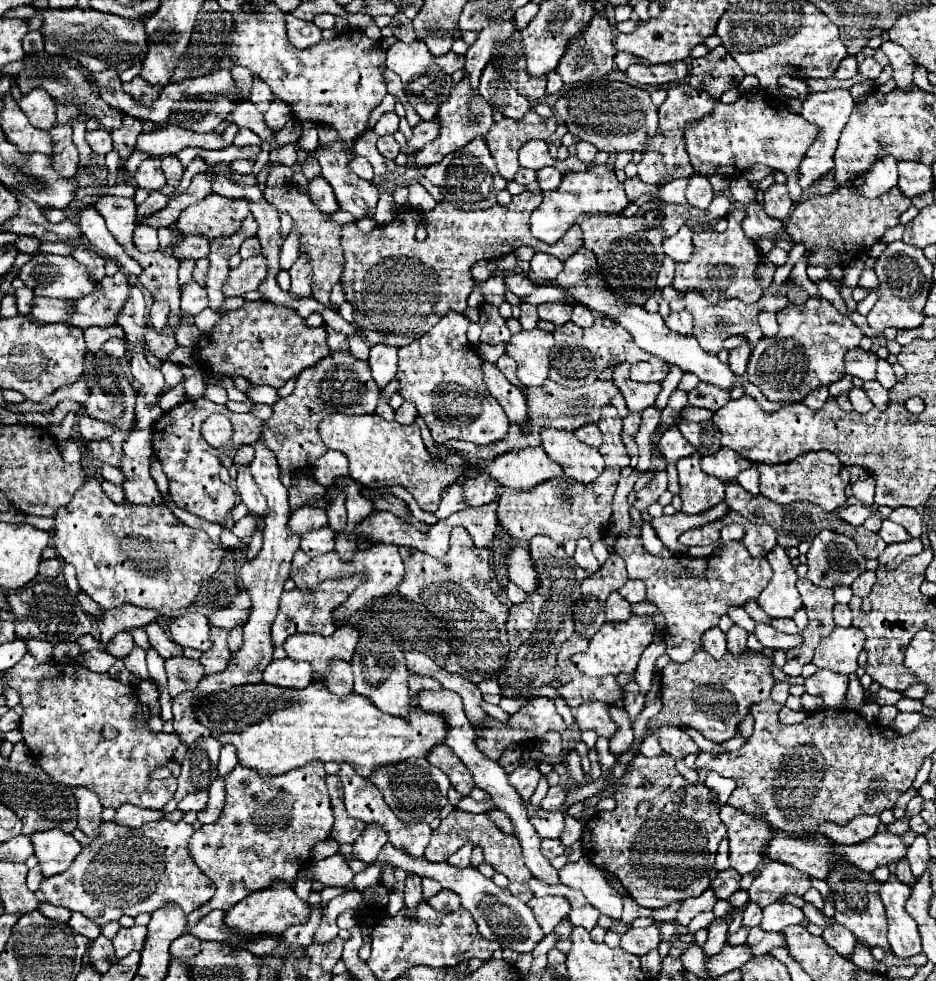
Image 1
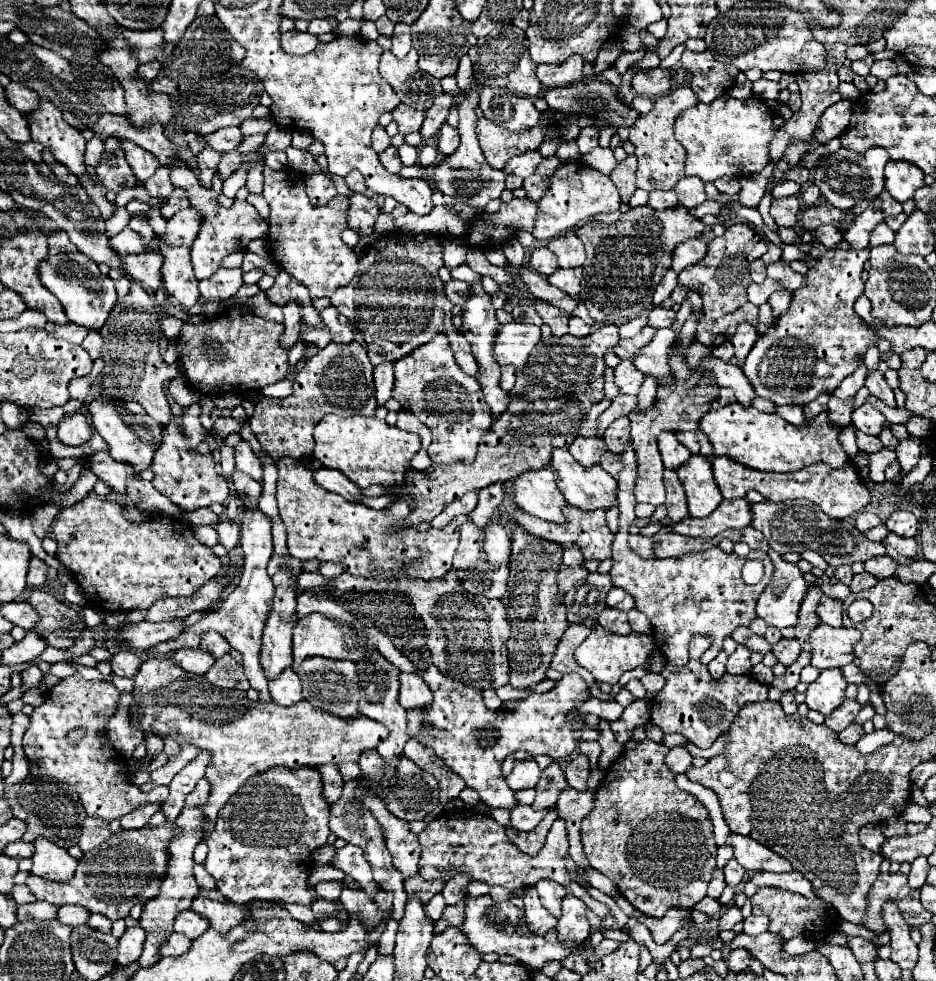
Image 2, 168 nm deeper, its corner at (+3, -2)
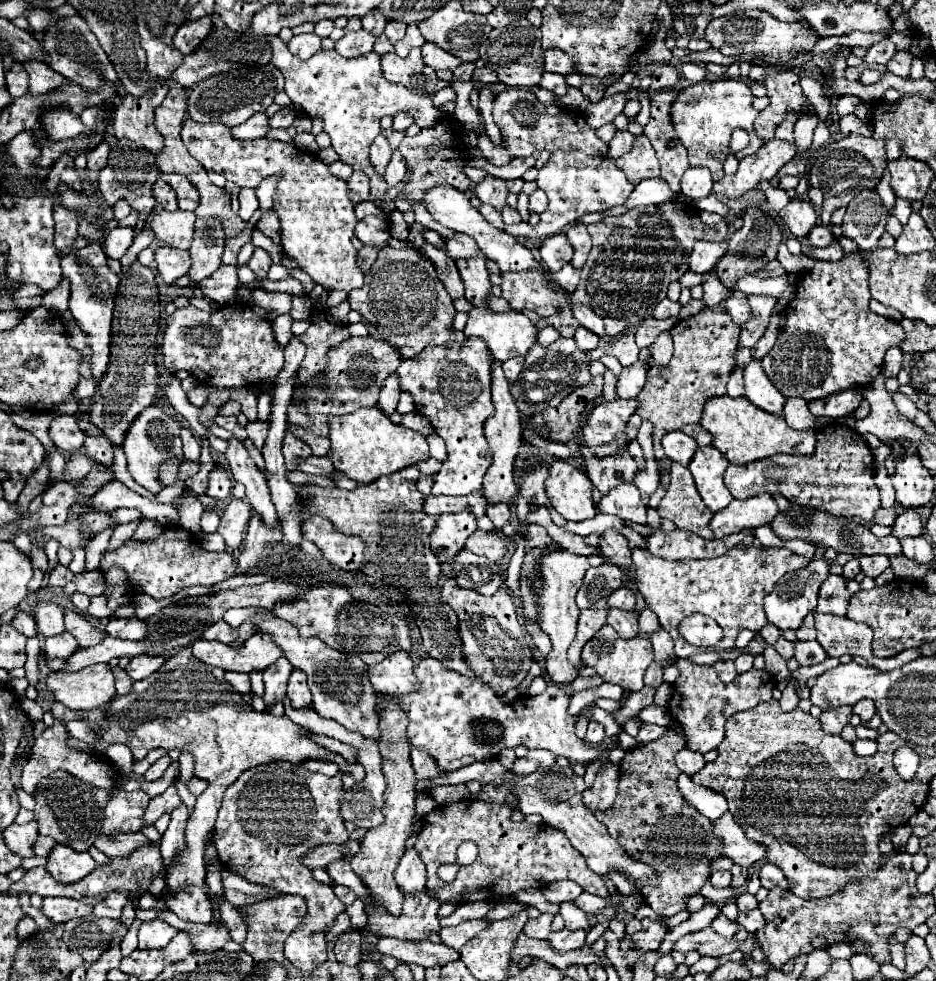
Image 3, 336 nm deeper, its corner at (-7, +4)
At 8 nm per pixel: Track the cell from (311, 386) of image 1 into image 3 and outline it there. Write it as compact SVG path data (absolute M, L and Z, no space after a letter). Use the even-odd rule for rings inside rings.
M373 336L347 338L347 342L341 342L341 346L333 346L327 352L327 370L323 370L323 378L315 378L315 382L301 386L305 398L303 400L297 400L295 396L291 398L291 404L287 408L287 424L305 428L315 436L325 438L327 416L349 414L359 410L361 406L375 406L379 400L383 380L397 370L399 362L401 356L389 342L375 340ZM301 406L305 406L305 412L301 410Z

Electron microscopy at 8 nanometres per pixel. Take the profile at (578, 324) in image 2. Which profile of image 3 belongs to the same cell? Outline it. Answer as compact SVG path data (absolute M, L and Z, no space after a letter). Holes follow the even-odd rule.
M583 326L577 328L577 332L575 332L573 338L575 338L575 342L577 342L577 346L579 346L581 350L593 350L593 348L597 348L599 342L601 342L601 336L595 336L595 332L591 332L591 330L583 328Z

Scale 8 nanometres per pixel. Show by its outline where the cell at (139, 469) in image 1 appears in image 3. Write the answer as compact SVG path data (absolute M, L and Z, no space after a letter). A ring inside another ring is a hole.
M85 438L85 450L89 454L89 458L93 458L95 464L99 466L107 466L107 468L113 468L115 464L115 456L113 456L113 450L111 450L111 442L107 438Z

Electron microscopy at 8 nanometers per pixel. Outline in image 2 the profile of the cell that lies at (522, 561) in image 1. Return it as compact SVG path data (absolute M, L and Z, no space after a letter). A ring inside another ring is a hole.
M489 524L485 528L485 540L483 540L483 552L487 554L491 564L509 564L511 556L511 538L507 536L505 528L501 524Z

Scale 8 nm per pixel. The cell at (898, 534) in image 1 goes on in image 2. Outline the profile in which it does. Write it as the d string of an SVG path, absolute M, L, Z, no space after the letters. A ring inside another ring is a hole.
M887 534L885 542L889 546L893 546L899 554L907 556L907 558L915 558L917 556L917 542L915 542L915 538L901 538L897 534Z

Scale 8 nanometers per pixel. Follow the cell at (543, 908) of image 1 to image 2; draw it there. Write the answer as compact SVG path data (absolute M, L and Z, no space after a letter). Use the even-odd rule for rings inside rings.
M527 888L523 900L525 900L525 924L531 934L545 934L547 930L555 928L557 918L549 916L549 912L541 906L535 888Z

